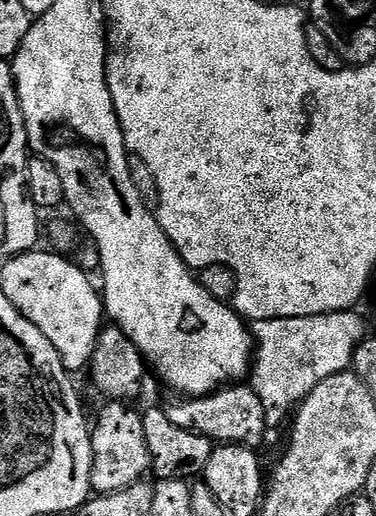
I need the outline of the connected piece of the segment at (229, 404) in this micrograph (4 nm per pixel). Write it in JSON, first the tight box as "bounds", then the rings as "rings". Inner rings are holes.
{"bounds":[163,383,270,447],"rings":[[[232,383],[221,387],[207,397],[177,396],[176,401],[163,406],[166,419],[174,423],[174,427],[182,427],[186,431],[194,431],[203,437],[209,437],[213,443],[222,445],[246,445],[260,447],[264,436],[270,433],[266,423],[266,411],[262,411],[262,403],[252,390],[251,384]]]}

